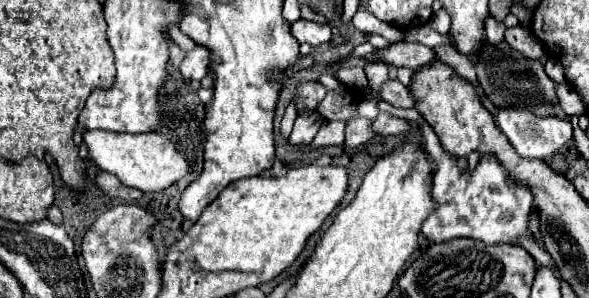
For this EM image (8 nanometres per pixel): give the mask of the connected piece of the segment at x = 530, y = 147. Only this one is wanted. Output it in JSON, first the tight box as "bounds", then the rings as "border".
{"bounds":[497,110,573,160],"border":[[[499,110],[497,126],[507,136],[507,140],[515,148],[515,152],[521,158],[529,158],[529,160],[531,158],[545,160],[545,158],[553,156],[569,140],[573,140],[573,126],[571,126],[571,122],[559,120],[559,118],[541,118],[541,116],[535,116],[531,112],[523,112],[523,110]]]}

